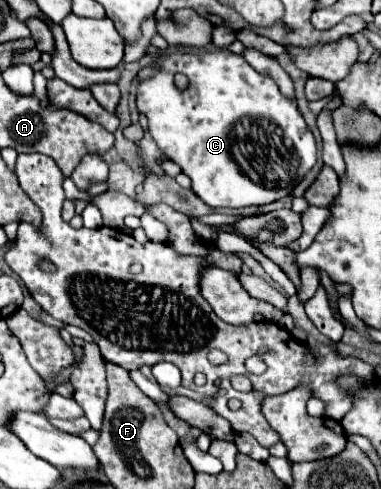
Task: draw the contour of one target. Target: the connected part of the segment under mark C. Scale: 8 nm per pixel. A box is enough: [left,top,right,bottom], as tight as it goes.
[136,51,318,207]

